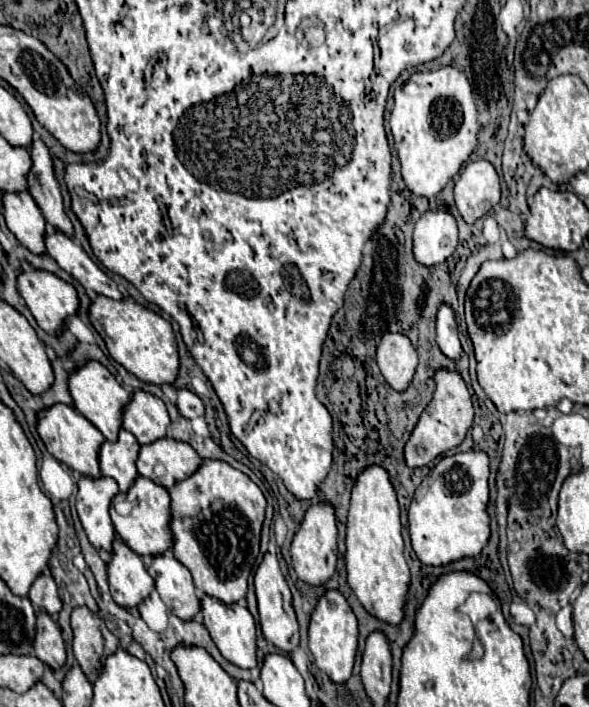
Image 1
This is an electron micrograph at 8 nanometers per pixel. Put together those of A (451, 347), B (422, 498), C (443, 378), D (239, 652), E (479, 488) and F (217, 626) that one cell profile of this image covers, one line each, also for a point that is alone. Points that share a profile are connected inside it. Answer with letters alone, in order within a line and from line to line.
A
B E
C
D F

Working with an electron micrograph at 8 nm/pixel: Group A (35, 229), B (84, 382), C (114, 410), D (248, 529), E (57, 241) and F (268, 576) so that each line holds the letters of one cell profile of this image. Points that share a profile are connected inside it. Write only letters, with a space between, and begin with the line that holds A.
A
B C
D
E
F

